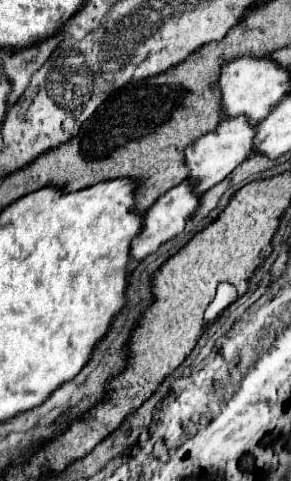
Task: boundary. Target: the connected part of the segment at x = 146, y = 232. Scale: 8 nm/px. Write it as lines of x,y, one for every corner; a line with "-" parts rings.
187,181
179,183
177,187
169,189
165,195
161,195
161,197
149,207
149,211
143,215
141,231
139,231
139,235
131,241
131,251
129,251
129,253
131,253
131,259
135,259
135,261
145,259
147,255
155,253
165,241
169,241
169,239
173,239
177,233
181,233
181,231
185,229
187,219
195,213
197,205
199,205
199,197
193,193
193,185
189,185

